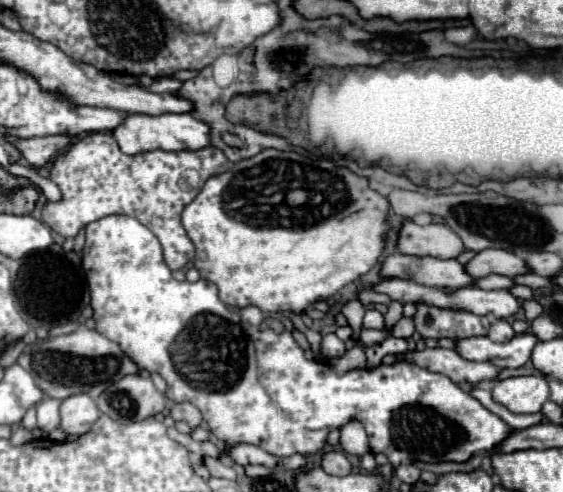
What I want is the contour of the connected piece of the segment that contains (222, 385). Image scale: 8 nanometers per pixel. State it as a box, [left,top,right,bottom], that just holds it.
[82,215,512,467]

